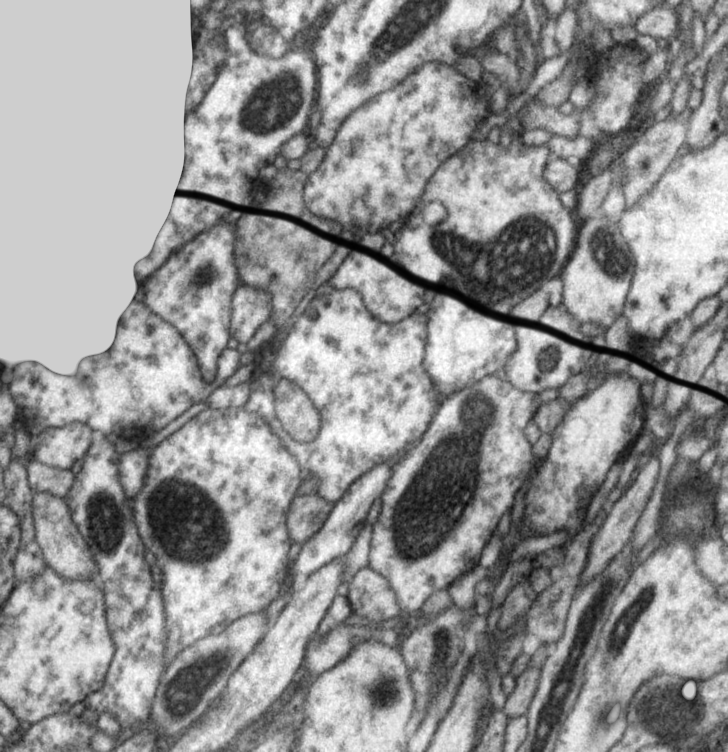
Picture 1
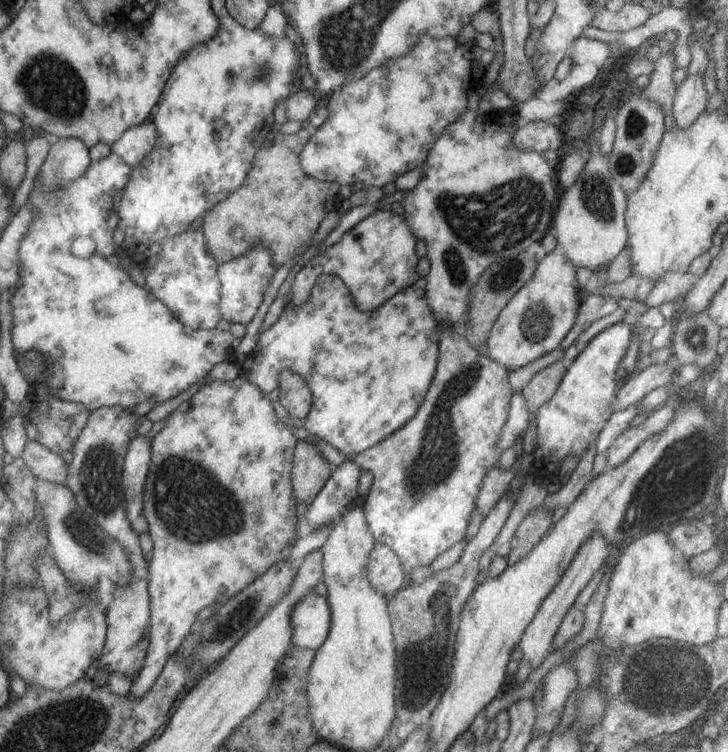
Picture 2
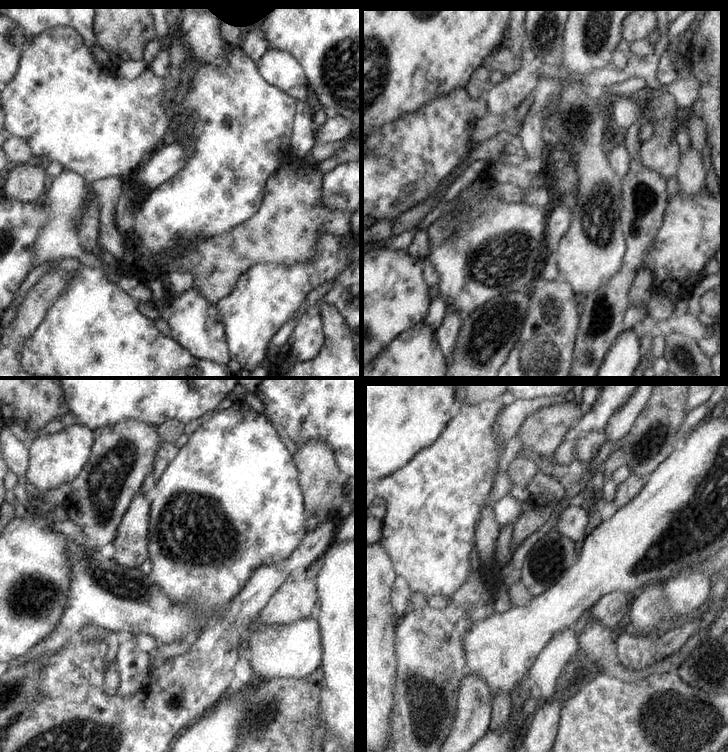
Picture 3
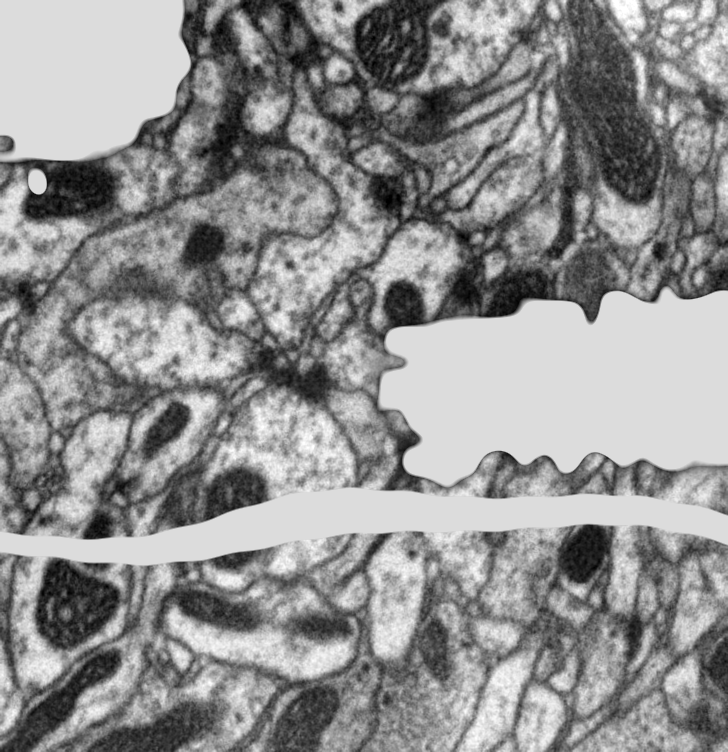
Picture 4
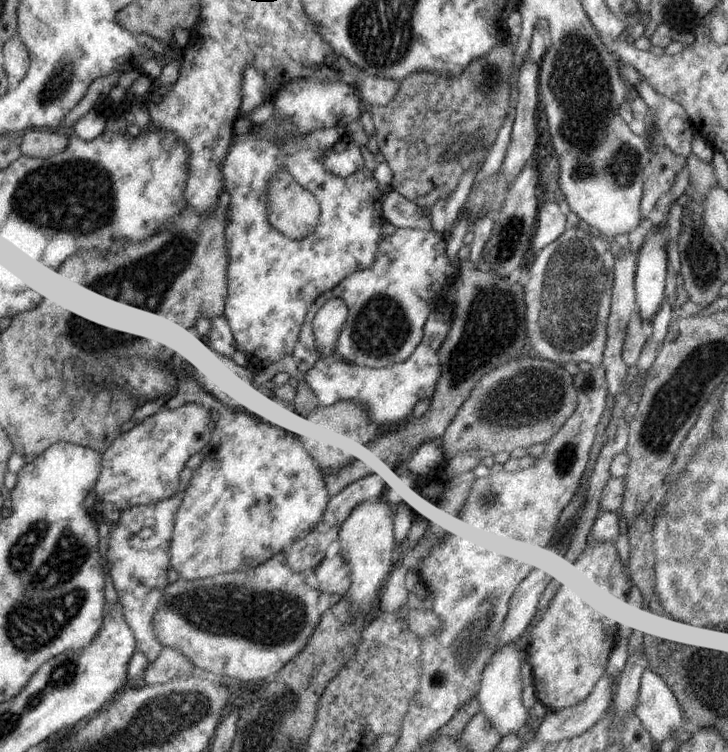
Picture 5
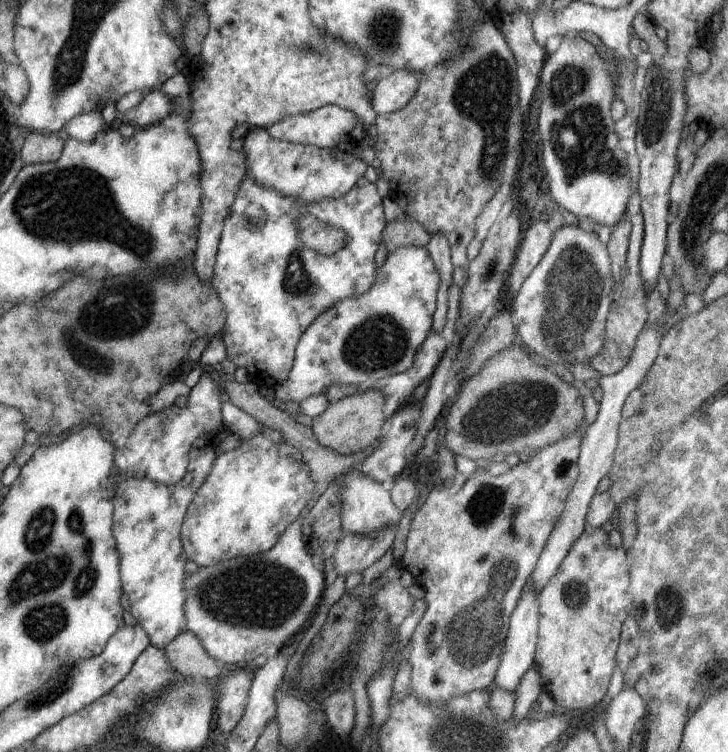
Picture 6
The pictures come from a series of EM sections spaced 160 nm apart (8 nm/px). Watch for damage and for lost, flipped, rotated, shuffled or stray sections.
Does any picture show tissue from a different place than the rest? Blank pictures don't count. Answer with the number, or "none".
none

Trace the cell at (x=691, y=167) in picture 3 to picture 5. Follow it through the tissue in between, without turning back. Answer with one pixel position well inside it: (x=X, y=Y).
(x=719, y=209)

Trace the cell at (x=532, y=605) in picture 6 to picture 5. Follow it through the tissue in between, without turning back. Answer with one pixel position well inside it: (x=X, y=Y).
(x=500, y=695)

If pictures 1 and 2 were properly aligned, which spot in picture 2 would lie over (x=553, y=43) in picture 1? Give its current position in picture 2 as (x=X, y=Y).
(x=541, y=5)

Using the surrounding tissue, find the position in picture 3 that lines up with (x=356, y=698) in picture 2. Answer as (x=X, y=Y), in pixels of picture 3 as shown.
(x=349, y=731)

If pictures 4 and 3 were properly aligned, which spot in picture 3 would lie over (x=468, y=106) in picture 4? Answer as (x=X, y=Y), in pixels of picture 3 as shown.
(x=433, y=129)

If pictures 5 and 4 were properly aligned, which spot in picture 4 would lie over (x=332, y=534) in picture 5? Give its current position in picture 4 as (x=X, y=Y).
(x=365, y=542)

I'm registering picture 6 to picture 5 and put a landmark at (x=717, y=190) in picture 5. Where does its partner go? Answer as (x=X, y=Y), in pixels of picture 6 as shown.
(x=711, y=202)

